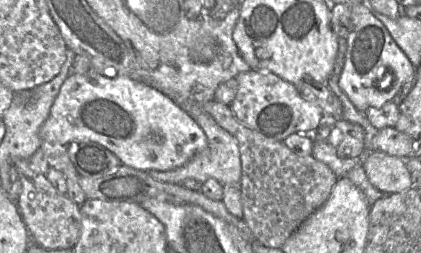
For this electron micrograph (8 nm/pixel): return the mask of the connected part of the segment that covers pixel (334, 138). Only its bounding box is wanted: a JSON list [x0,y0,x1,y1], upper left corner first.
[328,118,364,157]

